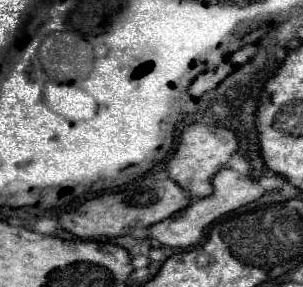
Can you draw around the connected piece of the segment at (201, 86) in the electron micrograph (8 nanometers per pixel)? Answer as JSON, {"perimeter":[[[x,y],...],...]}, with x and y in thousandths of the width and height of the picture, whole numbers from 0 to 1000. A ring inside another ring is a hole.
{"perimeter":[[[743,209],[723,237],[710,237],[710,251],[670,251],[670,258],[657,258],[644,279],[637,279],[637,293],[630,293],[630,307],[624,307],[624,328],[637,334],[637,341],[663,341],[683,314],[703,314],[703,307],[716,307],[749,265],[762,265],[776,251],[776,230],[756,216],[756,209]]]}

